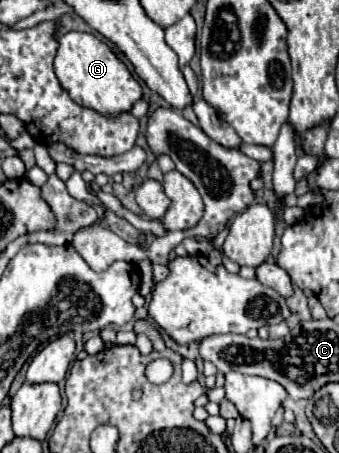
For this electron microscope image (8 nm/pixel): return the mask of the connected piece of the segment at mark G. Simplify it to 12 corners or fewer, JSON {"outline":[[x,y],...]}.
{"outline":[[92,34],[60,36],[54,72],[76,104],[130,112],[142,86]]}

